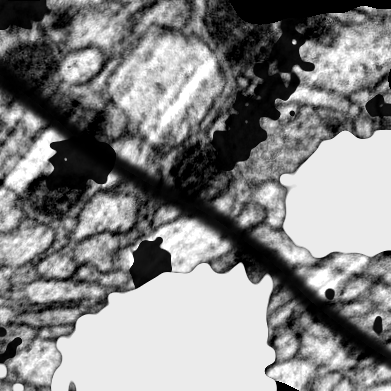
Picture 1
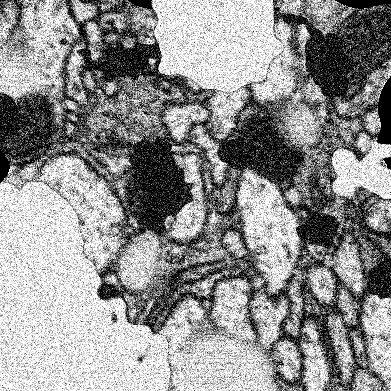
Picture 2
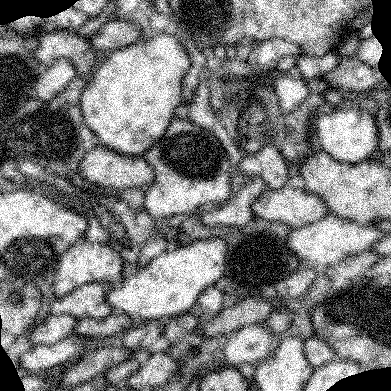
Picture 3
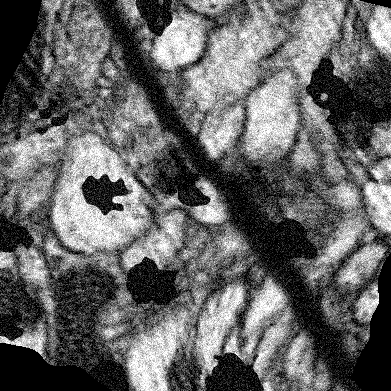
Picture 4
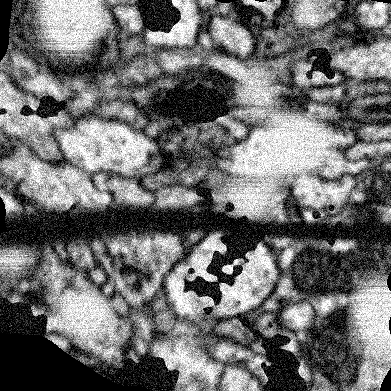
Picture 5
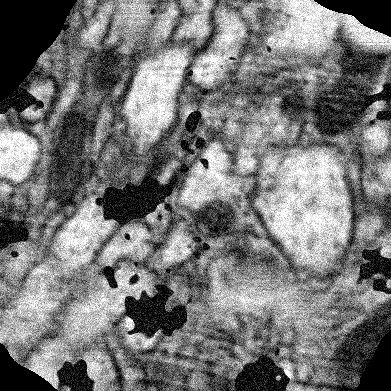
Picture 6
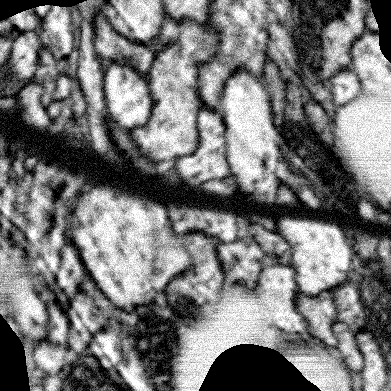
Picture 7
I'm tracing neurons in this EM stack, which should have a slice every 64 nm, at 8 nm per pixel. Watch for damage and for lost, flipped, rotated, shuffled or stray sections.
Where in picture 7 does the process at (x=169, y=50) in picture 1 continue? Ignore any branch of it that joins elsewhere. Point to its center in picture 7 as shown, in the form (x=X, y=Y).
(x=129, y=247)

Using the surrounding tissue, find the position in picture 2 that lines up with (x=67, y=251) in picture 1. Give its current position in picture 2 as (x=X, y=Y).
(x=267, y=344)

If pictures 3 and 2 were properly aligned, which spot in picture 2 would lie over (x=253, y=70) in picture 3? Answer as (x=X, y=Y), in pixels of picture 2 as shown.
(x=89, y=106)

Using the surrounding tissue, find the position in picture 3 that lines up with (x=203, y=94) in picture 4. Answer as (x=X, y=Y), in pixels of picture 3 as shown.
(x=309, y=178)

